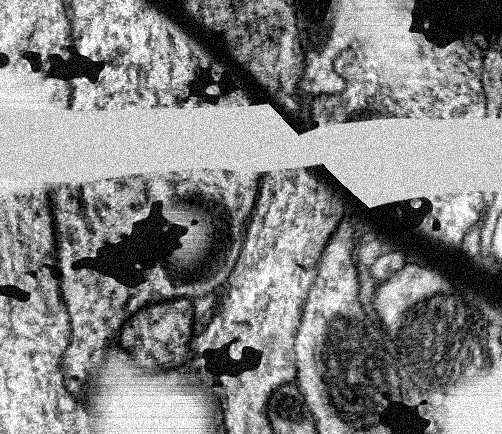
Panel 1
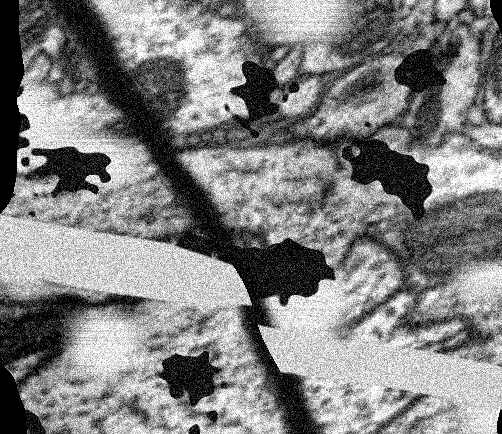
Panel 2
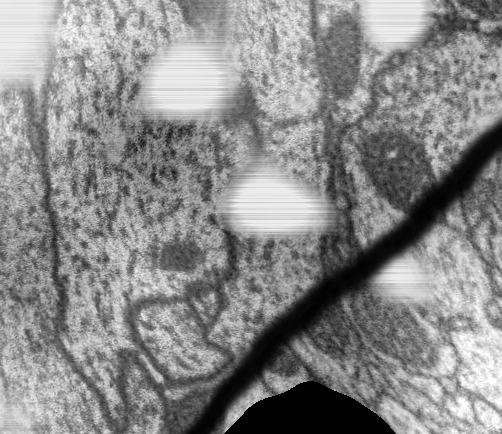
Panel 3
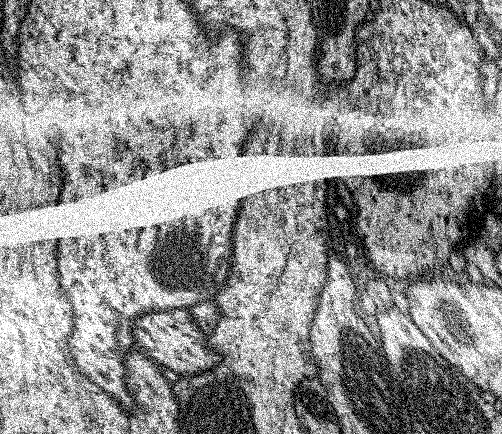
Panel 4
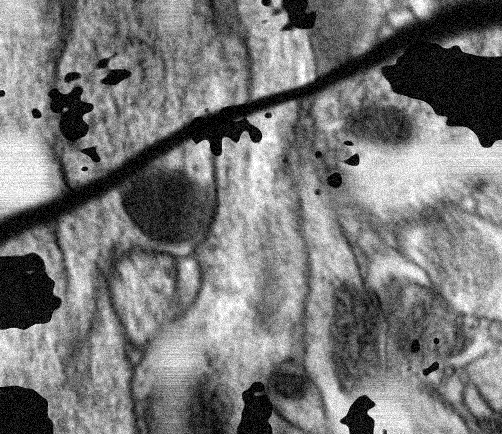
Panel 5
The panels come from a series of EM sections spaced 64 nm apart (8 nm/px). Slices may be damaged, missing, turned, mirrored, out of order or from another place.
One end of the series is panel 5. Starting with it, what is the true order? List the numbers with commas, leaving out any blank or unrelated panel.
5, 1, 4, 3, 2

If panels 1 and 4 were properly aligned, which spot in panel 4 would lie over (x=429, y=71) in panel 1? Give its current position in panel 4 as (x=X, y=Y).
(x=427, y=58)

